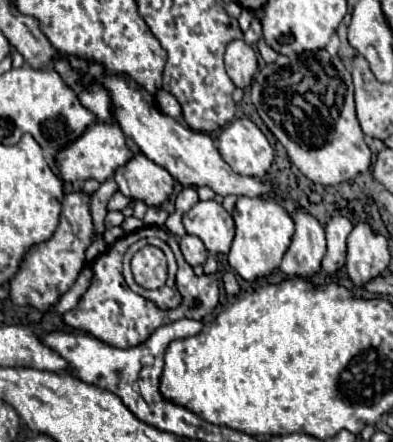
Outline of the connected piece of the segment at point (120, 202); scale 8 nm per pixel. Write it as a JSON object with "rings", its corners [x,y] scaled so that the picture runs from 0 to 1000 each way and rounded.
{"rings":[[[298,432],[275,455],[275,477],[310,477],[331,457],[331,448],[318,446],[308,434]]]}

